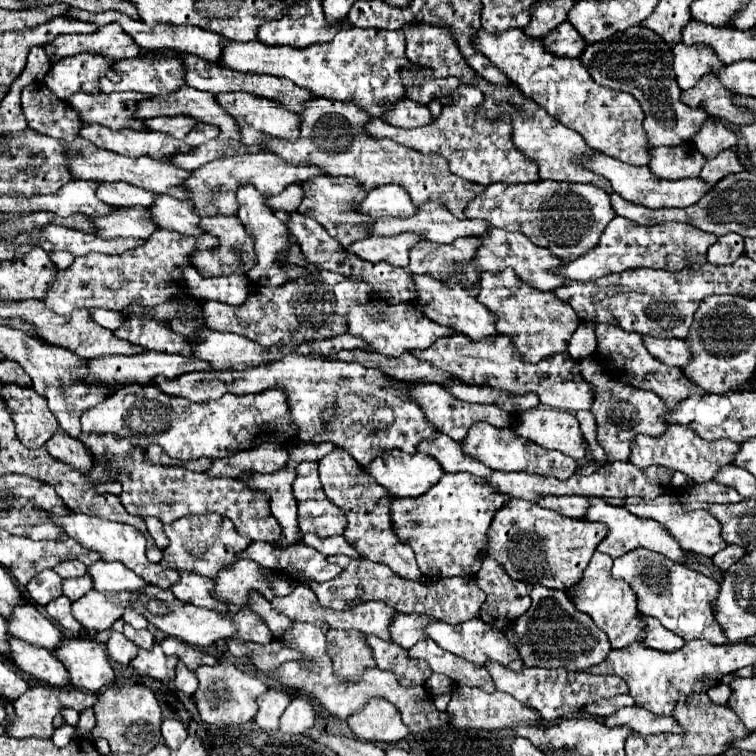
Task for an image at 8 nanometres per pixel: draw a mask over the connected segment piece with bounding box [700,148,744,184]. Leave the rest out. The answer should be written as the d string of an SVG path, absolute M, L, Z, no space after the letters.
M730 148L730 150L724 150L720 152L716 158L708 160L700 172L700 178L708 184L716 184L718 180L726 178L728 174L738 174L742 172L744 166L740 164L738 160L738 150L736 148Z

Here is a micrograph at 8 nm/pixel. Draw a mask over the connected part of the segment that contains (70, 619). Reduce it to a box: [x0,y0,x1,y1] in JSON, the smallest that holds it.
[46,596,82,634]

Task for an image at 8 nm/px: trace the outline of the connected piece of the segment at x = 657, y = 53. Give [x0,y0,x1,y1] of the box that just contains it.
[580,26,708,146]

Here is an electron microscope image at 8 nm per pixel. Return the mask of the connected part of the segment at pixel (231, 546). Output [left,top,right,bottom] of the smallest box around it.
[160,514,252,580]

